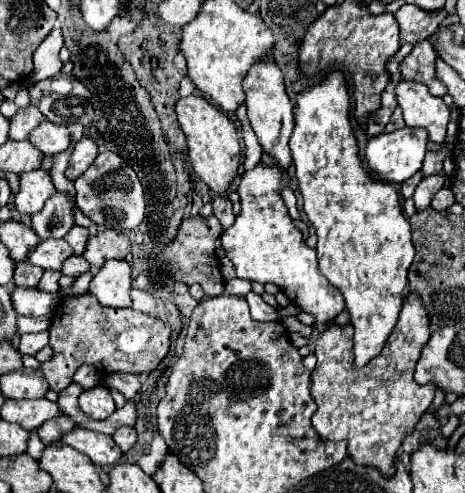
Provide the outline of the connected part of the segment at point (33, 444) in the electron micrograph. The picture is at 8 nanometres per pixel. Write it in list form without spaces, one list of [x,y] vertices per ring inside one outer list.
[[[32,432],[32,436],[30,436],[30,442],[28,442],[28,454],[30,454],[34,460],[40,460],[40,456],[42,456],[42,450],[44,450],[44,444],[42,444],[42,440],[38,438],[38,434],[36,434],[36,432]]]

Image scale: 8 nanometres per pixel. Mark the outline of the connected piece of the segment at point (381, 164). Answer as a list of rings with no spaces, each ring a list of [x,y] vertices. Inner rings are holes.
[[[402,128],[402,130],[394,130],[394,132],[384,132],[384,134],[374,136],[368,142],[366,162],[380,180],[398,184],[398,182],[412,178],[422,168],[426,144],[428,144],[428,132],[424,132],[424,128]]]

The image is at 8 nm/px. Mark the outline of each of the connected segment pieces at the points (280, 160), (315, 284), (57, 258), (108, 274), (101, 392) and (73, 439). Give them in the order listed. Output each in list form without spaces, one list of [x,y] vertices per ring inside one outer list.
[[[266,58],[264,62],[258,62],[252,66],[248,76],[244,78],[244,92],[246,92],[246,110],[248,110],[248,120],[258,136],[258,142],[264,150],[264,154],[272,156],[272,160],[288,170],[292,166],[292,156],[288,148],[288,140],[292,136],[294,128],[294,104],[290,102],[286,90],[284,90],[284,80],[280,68],[274,64],[274,60]]]
[[[260,162],[256,168],[248,170],[240,182],[242,212],[236,222],[222,232],[222,246],[226,256],[234,262],[238,278],[276,284],[292,304],[314,314],[316,322],[328,324],[344,310],[344,298],[338,288],[332,288],[332,284],[320,276],[316,252],[304,244],[302,232],[292,224],[280,194],[286,186],[290,186],[290,176],[276,166]]]
[[[42,240],[36,250],[32,250],[32,254],[28,256],[28,262],[30,264],[36,264],[44,270],[60,270],[64,260],[70,258],[74,252],[72,252],[72,246],[66,242],[66,240]]]
[[[108,260],[90,282],[90,292],[102,306],[110,308],[130,308],[130,290],[130,264],[124,260]]]
[[[94,386],[86,392],[82,392],[80,408],[86,416],[90,416],[94,420],[106,420],[116,410],[112,394],[104,386]]]
[[[74,428],[72,432],[64,434],[62,442],[86,454],[96,466],[114,466],[122,458],[122,450],[116,446],[116,442],[100,432]]]

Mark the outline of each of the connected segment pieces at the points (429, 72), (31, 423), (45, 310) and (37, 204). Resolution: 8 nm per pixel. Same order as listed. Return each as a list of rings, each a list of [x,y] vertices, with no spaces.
[[[428,40],[416,44],[412,52],[400,62],[400,74],[404,80],[416,80],[428,86],[432,96],[444,96],[446,86],[436,78],[436,52]]]
[[[42,398],[42,400],[6,400],[2,406],[2,418],[6,422],[16,422],[22,428],[36,430],[46,420],[60,416],[62,410],[58,404]]]
[[[16,288],[12,292],[12,302],[20,316],[52,316],[60,294],[46,294],[38,288]]]
[[[44,170],[24,172],[20,176],[20,192],[14,200],[16,210],[20,214],[36,214],[44,206],[48,198],[52,198],[52,192],[56,192],[50,176]]]

